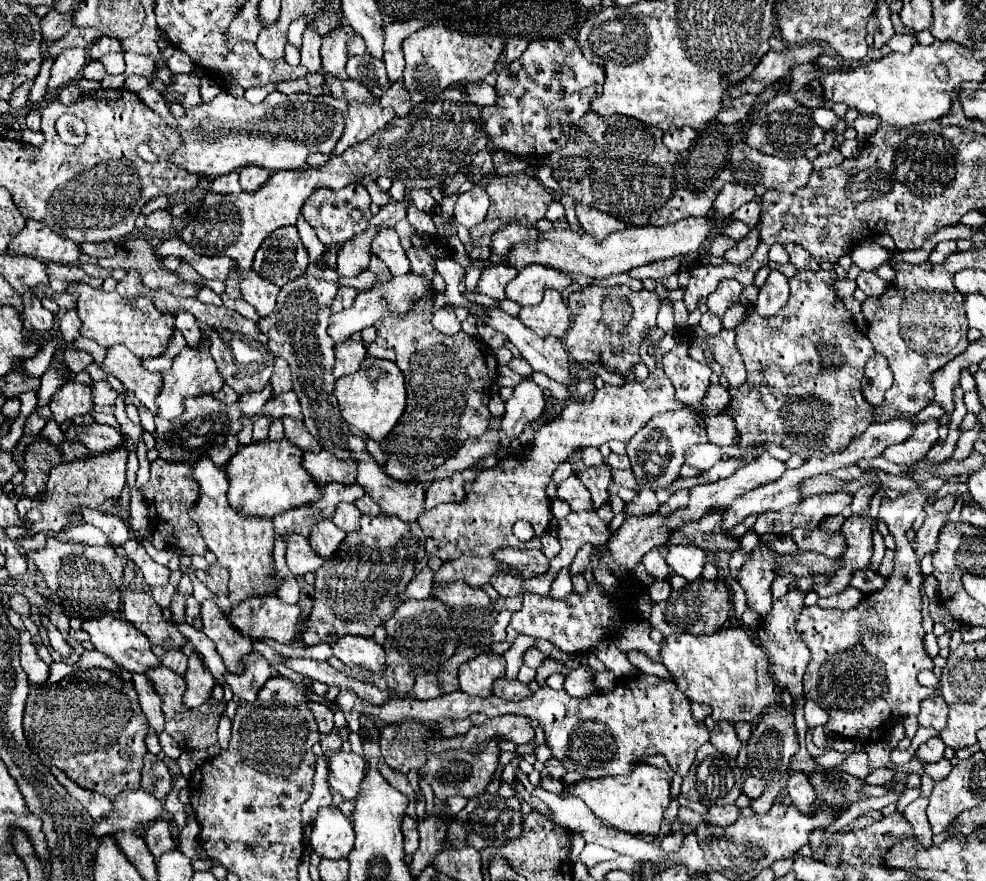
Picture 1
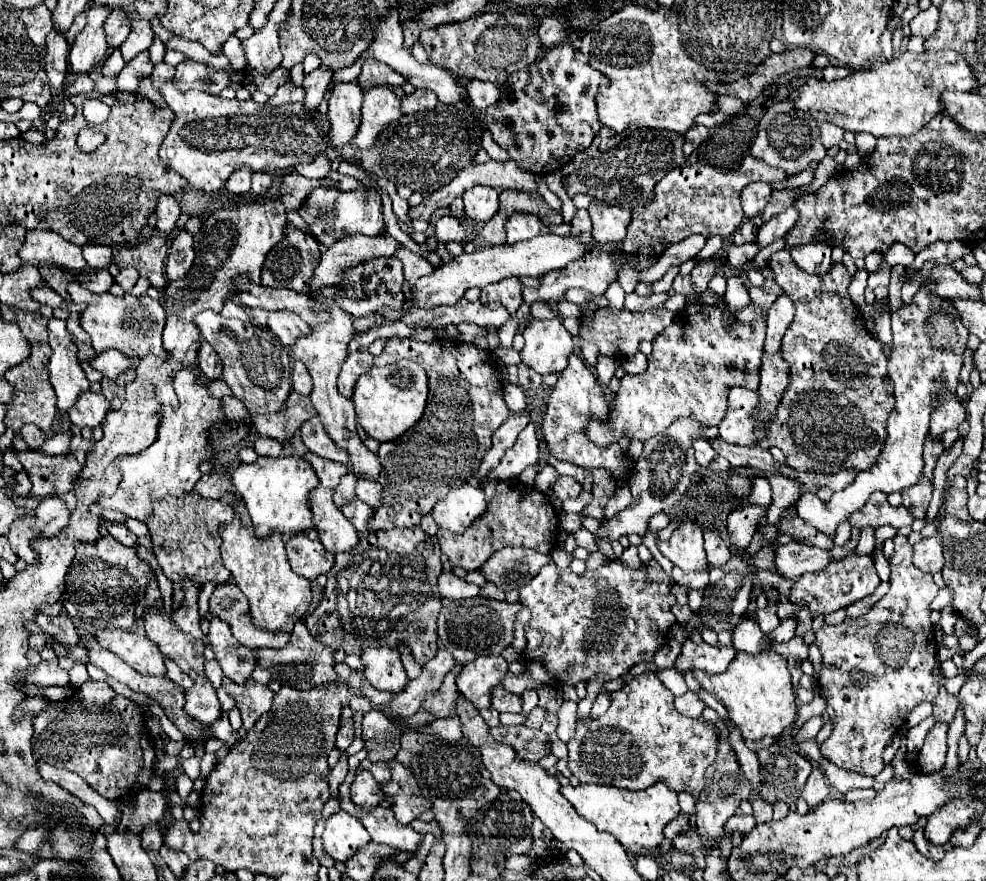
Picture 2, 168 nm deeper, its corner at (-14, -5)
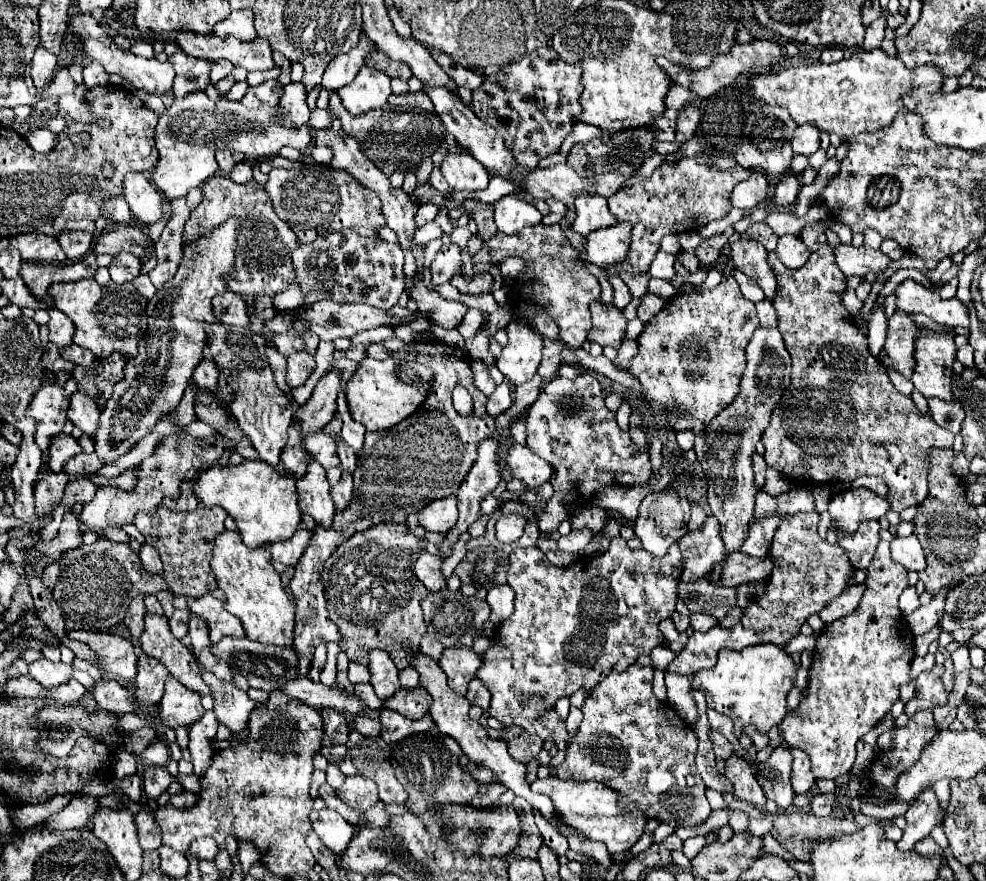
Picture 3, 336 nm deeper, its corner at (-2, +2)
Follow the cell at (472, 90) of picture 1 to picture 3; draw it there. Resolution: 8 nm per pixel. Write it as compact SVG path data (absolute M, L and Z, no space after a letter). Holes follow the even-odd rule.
M440 54L440 56L436 58L436 62L446 70L446 74L456 82L458 88L460 88L460 86L466 86L466 88L470 88L470 90L476 90L476 88L480 88L482 80L484 80L484 76L480 76L480 74L476 74L476 72L472 72L472 70L466 70L464 66L456 64L456 62L452 60L452 56L448 56L448 54Z

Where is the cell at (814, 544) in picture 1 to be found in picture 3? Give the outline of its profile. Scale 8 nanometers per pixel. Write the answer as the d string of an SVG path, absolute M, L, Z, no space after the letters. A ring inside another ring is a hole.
M728 554L718 574L718 586L738 586L742 582L758 582L772 570L772 558L752 558L746 554Z

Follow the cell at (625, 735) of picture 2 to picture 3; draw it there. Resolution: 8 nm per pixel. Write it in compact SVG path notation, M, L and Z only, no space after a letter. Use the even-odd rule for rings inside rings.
M632 664L626 672L610 674L600 686L584 700L584 718L574 742L566 748L566 758L562 764L554 766L556 778L560 780L594 780L602 782L620 796L620 804L626 810L640 810L646 820L658 820L672 826L698 826L704 824L712 812L704 792L704 780L696 770L696 746L698 738L692 726L686 724L676 712L662 704L652 694L654 670L642 664Z

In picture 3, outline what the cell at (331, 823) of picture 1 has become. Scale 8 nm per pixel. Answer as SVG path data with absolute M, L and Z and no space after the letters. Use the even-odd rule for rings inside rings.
M330 808L320 810L320 816L312 824L312 828L334 854L342 854L354 836L354 826L346 822L336 810Z

